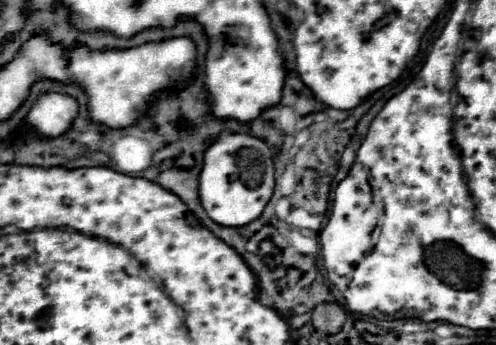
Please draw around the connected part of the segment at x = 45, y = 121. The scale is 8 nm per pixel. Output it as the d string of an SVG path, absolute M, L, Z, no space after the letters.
M56 92L44 94L28 112L26 122L20 126L20 130L32 126L40 136L56 138L72 126L76 114L78 114L78 102L74 98Z

